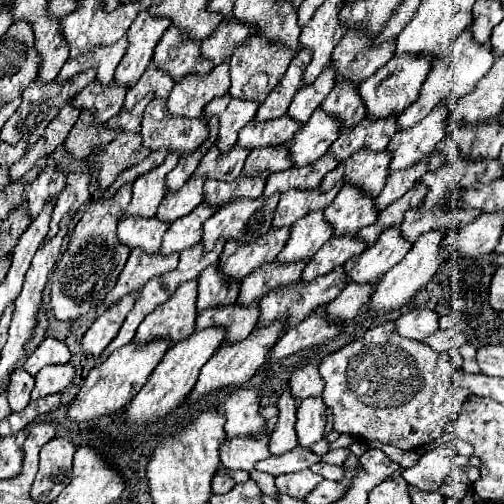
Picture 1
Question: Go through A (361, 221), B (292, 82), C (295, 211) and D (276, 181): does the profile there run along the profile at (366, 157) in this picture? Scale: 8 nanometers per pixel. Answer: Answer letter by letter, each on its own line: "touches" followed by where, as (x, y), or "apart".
A: touches (359, 188)
B: apart
C: touches (329, 189)
D: touches (327, 173)

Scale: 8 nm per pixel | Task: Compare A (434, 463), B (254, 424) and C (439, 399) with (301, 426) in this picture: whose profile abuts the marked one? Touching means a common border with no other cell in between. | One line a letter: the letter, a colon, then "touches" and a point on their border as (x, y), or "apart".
A: apart
B: apart
C: touches (324, 402)

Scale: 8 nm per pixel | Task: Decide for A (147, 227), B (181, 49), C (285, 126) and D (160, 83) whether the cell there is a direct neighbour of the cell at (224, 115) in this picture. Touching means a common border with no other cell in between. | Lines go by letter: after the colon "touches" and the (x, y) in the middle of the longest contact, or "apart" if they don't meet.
A: apart
B: apart
C: touches (242, 127)
D: apart

